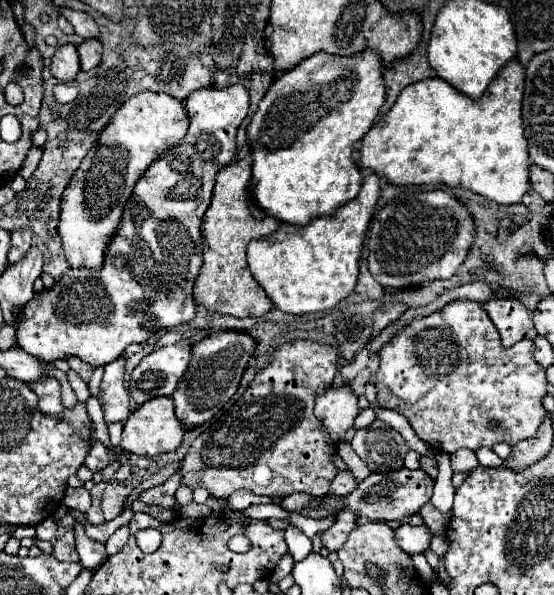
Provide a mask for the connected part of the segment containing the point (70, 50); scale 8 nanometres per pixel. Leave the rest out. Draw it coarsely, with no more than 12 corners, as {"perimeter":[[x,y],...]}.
{"perimeter":[[75,44],[57,48],[51,74],[61,82],[75,80],[81,64]]}

